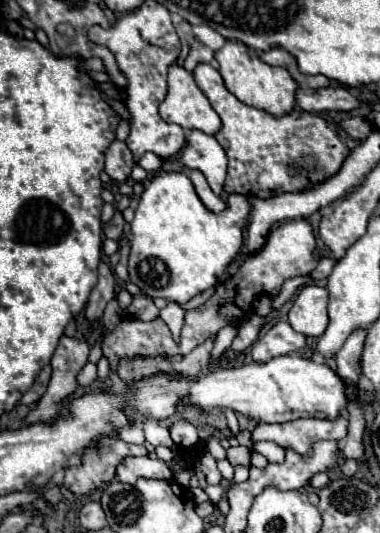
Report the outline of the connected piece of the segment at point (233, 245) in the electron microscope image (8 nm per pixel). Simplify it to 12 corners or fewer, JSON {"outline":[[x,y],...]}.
{"outline":[[181,172],[151,180],[129,278],[185,304],[243,244],[249,204],[215,214]]}

